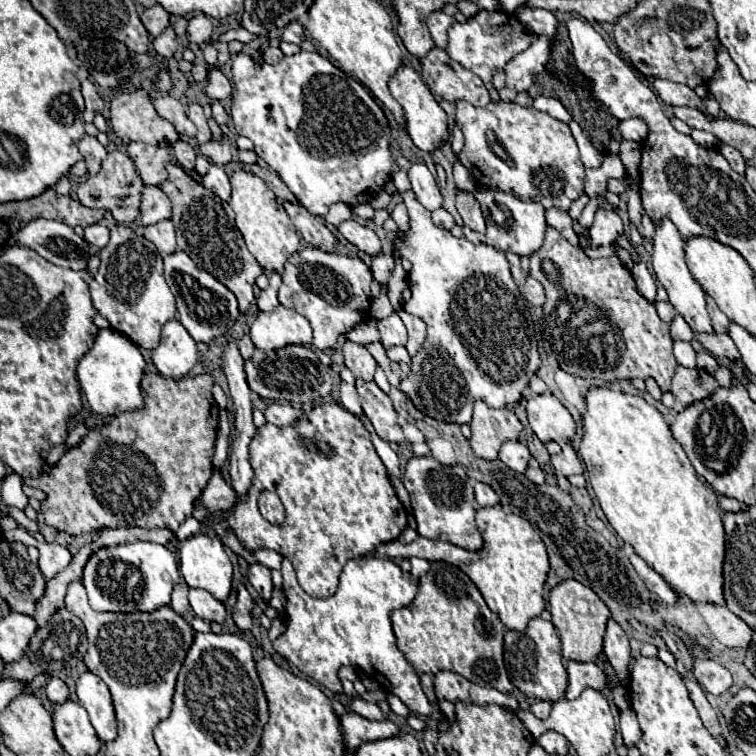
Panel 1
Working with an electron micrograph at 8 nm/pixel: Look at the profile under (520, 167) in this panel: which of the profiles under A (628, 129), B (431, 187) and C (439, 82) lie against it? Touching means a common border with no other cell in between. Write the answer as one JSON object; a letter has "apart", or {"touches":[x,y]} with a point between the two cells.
{"A":"apart","B":"apart","C":{"touches":[472,104]}}

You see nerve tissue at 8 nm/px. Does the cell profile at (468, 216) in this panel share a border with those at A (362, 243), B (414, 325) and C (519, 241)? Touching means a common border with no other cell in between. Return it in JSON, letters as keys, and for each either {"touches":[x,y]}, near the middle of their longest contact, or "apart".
{"A":"apart","B":"apart","C":{"touches":[481,210]}}

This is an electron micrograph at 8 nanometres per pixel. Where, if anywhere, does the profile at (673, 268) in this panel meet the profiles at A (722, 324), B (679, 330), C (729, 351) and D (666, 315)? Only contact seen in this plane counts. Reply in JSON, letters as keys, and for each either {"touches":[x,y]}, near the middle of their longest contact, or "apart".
{"A":{"touches":[708,314]},"B":{"touches":[686,322]},"C":{"touches":[703,331]},"D":{"touches":[673,306]}}

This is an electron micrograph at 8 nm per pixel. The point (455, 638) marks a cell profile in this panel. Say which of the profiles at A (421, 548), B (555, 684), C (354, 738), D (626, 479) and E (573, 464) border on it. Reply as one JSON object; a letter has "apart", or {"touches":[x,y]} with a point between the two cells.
{"A":{"touches":[476,587]},"B":{"touches":[505,665]},"C":"apart","D":"apart","E":"apart"}

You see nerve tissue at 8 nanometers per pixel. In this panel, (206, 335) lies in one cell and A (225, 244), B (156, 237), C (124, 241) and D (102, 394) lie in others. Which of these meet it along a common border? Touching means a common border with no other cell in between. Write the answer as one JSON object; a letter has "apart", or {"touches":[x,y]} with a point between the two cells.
{"A":{"touches":[213,277]},"B":{"touches":[170,253]},"C":{"touches":[169,287]},"D":"apart"}

